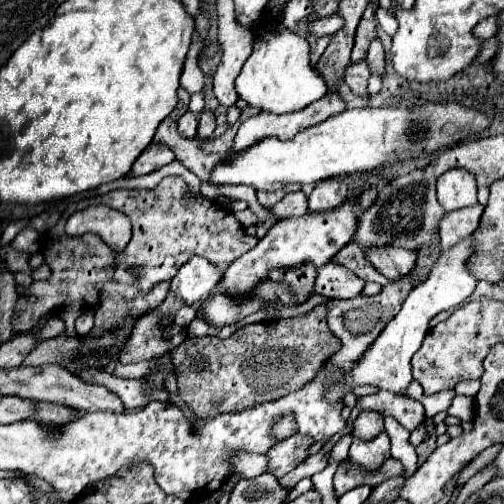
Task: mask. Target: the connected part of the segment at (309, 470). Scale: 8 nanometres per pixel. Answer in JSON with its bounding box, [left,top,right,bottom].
[278,452,328,488]

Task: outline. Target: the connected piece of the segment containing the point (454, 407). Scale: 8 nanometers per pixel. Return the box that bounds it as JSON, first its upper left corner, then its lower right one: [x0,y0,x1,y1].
[446,396,476,422]

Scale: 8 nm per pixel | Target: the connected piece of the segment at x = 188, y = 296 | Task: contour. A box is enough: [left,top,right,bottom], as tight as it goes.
[170,256,224,306]

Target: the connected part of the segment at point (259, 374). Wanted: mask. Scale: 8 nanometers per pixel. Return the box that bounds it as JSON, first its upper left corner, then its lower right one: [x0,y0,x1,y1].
[174,304,340,416]

